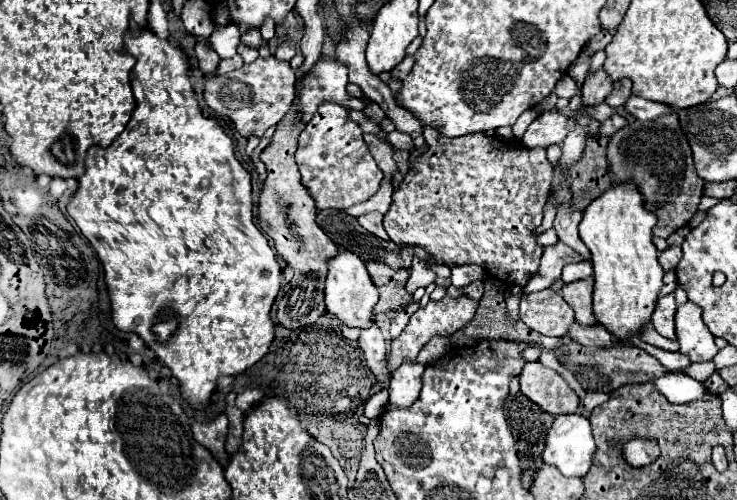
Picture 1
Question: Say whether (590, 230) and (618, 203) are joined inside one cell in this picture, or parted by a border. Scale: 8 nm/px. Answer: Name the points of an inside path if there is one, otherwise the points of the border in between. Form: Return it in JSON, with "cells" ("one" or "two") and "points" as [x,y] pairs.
{"cells":"one","points":[[604,216]]}

